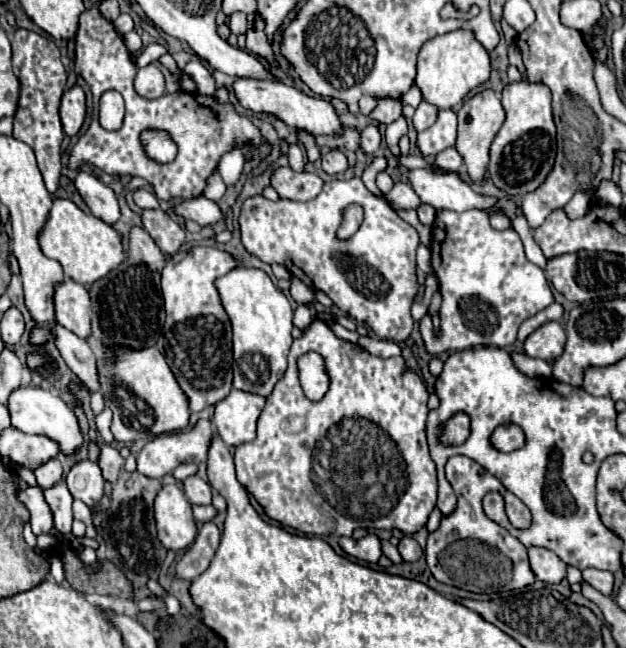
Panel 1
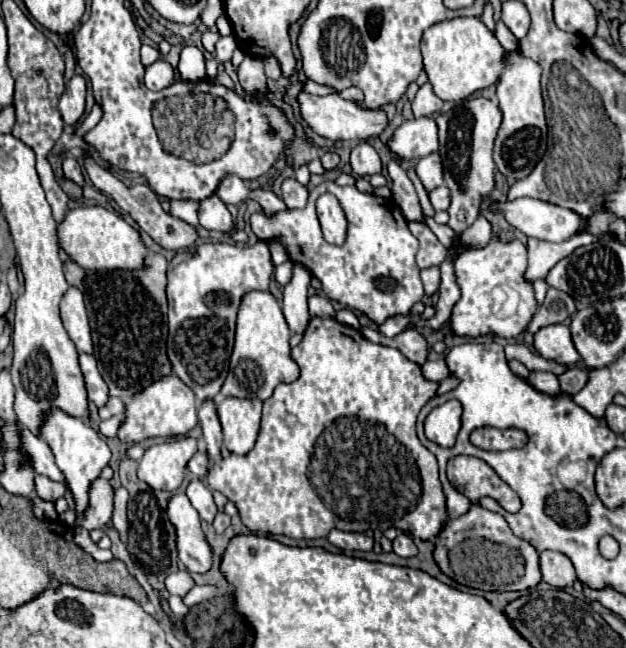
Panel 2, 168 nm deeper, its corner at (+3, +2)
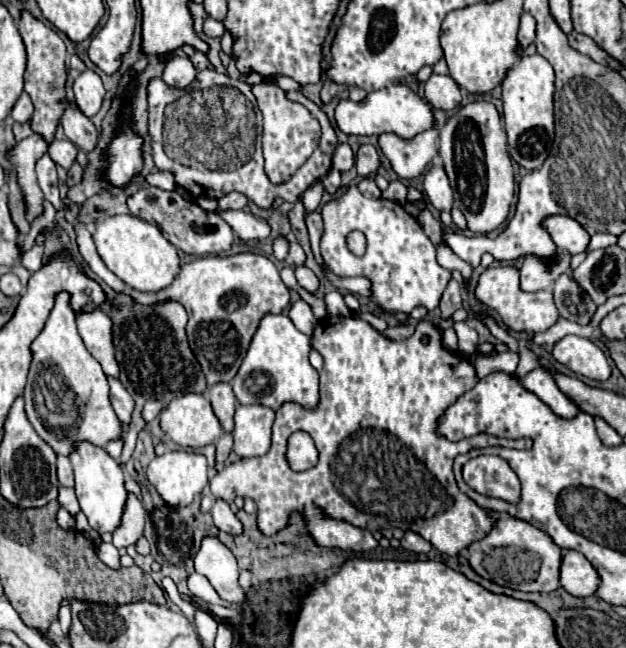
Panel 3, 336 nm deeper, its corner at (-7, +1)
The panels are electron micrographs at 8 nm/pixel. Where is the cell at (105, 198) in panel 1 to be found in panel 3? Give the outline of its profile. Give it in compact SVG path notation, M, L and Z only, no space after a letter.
M54 139L52 145L48 147L48 155L52 157L52 161L54 161L56 165L62 165L64 169L70 169L72 163L76 161L78 147L76 147L72 141L68 141L68 139L62 139L62 141Z

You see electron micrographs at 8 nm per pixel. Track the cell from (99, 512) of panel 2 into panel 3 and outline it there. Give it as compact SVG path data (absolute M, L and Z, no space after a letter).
M128 491L128 499L126 499L126 505L124 505L122 521L112 533L112 543L118 549L134 545L136 539L142 535L142 531L144 531L144 509L142 509L142 503L132 491Z

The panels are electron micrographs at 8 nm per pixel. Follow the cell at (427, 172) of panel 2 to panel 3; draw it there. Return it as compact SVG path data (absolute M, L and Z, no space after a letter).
M434 163L430 171L424 175L424 193L432 207L438 211L450 211L452 209L452 189L444 171L444 165Z

